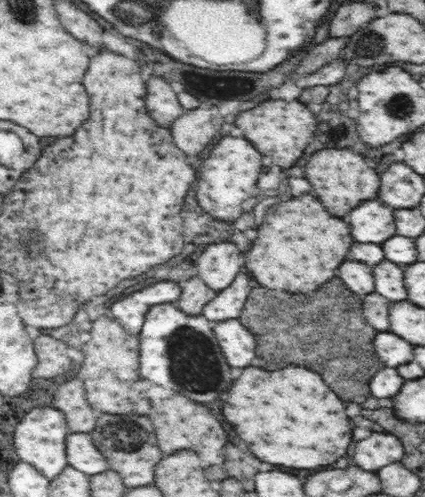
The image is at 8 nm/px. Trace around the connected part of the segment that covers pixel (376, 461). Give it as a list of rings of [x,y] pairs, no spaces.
[[[374,432],[370,438],[366,438],[354,446],[352,460],[360,468],[364,468],[368,472],[376,472],[382,466],[398,462],[402,458],[402,454],[404,454],[402,443],[394,435]]]

